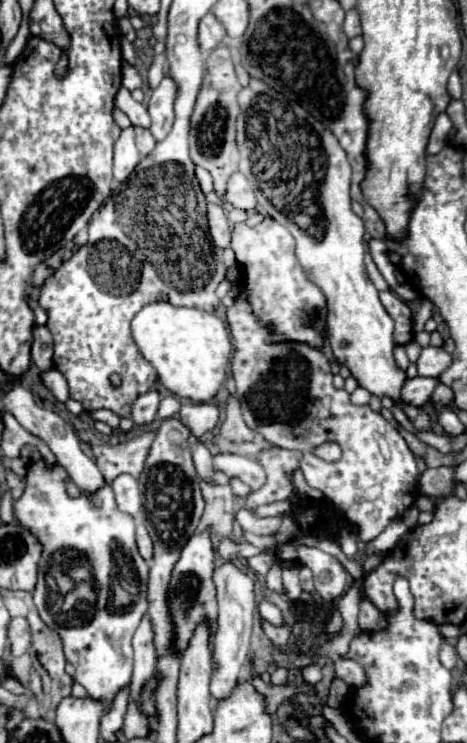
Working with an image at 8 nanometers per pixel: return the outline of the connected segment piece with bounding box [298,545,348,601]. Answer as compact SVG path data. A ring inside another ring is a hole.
M298 545L298 561L312 569L316 591L322 595L324 601L332 601L346 591L348 573L336 557L316 547Z

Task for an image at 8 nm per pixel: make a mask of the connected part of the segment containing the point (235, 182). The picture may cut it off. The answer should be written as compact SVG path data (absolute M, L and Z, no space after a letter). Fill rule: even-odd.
M232 173L230 175L230 181L226 185L224 201L232 203L236 209L254 211L254 207L256 207L254 189L252 189L250 181L246 181L246 177L242 177L242 173Z

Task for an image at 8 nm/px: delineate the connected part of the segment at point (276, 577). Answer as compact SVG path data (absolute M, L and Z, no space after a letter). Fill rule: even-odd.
M274 565L268 575L266 575L266 585L270 589L274 589L276 593L284 593L284 583L282 583L282 575L280 575L280 567Z

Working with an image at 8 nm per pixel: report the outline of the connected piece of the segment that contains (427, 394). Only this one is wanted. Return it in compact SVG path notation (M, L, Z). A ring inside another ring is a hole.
M414 377L408 379L404 389L402 389L402 399L410 401L412 405L426 405L432 397L432 391L436 389L436 385L440 383L440 379L434 377Z

